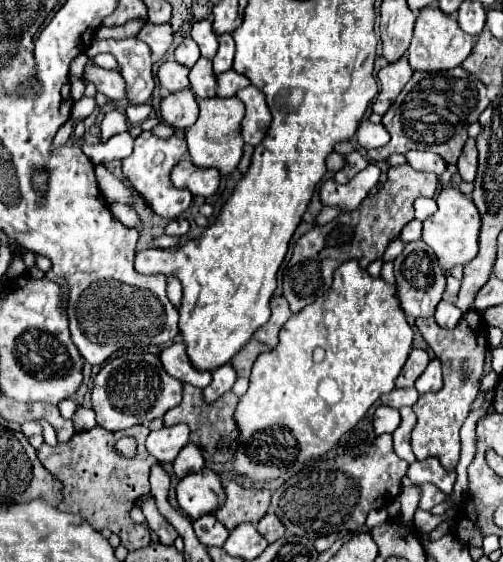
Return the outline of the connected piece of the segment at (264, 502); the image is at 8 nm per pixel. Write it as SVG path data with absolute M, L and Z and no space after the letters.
M230 481L224 491L226 503L224 507L214 511L214 517L228 531L232 531L240 523L256 523L266 515L270 499L250 499L250 489L244 489L234 481Z

